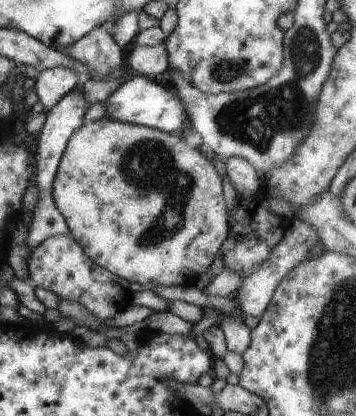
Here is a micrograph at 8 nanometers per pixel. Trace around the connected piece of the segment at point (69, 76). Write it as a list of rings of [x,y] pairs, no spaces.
[[[56,66],[43,69],[36,75],[32,97],[43,105],[42,111],[47,112],[62,94],[72,90],[78,83],[79,75],[74,70]]]

